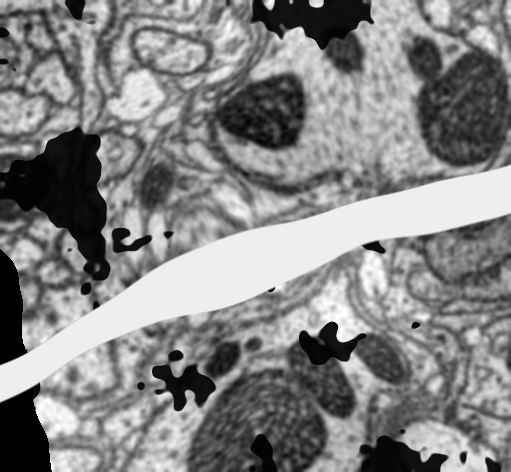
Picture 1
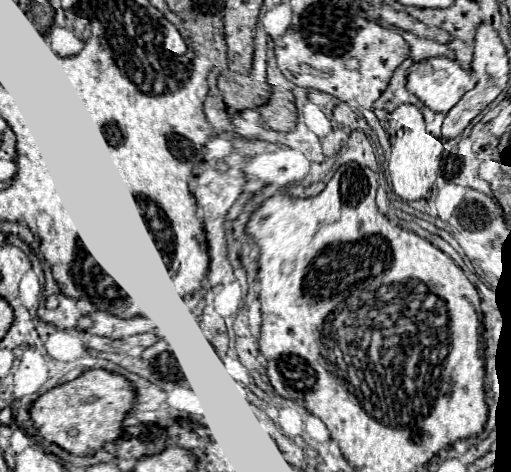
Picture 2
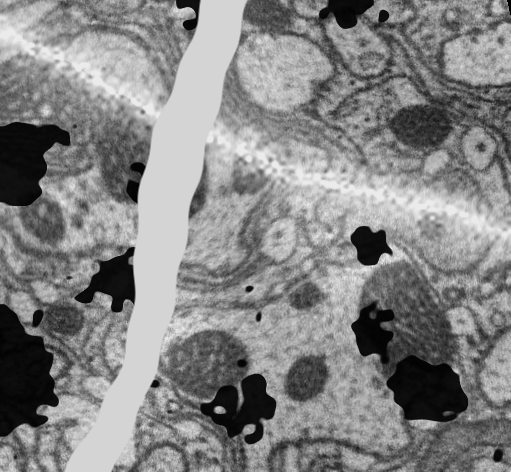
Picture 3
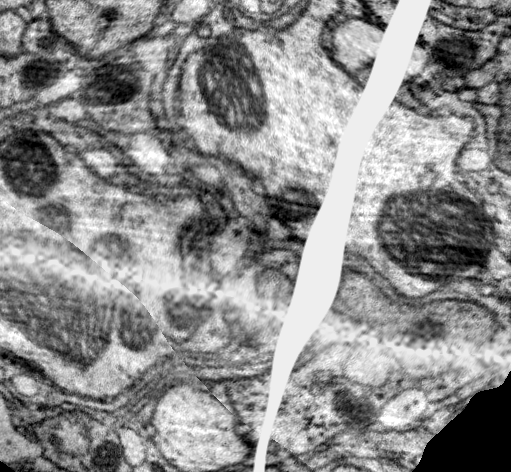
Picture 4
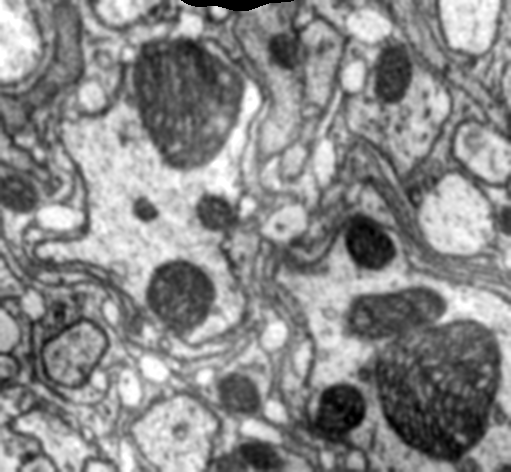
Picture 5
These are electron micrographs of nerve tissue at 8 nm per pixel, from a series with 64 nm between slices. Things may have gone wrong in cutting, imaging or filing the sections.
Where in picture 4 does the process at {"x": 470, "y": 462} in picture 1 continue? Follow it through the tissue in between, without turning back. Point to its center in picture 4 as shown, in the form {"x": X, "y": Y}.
{"x": 188, "y": 431}

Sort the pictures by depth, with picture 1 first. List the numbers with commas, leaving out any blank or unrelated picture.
1, 3, 2, 5, 4

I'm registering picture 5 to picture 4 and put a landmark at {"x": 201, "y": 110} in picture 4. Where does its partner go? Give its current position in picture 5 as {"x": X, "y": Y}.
{"x": 221, "y": 315}

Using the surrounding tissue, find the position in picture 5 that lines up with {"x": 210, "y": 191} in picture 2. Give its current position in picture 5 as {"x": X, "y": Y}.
{"x": 238, "y": 249}

